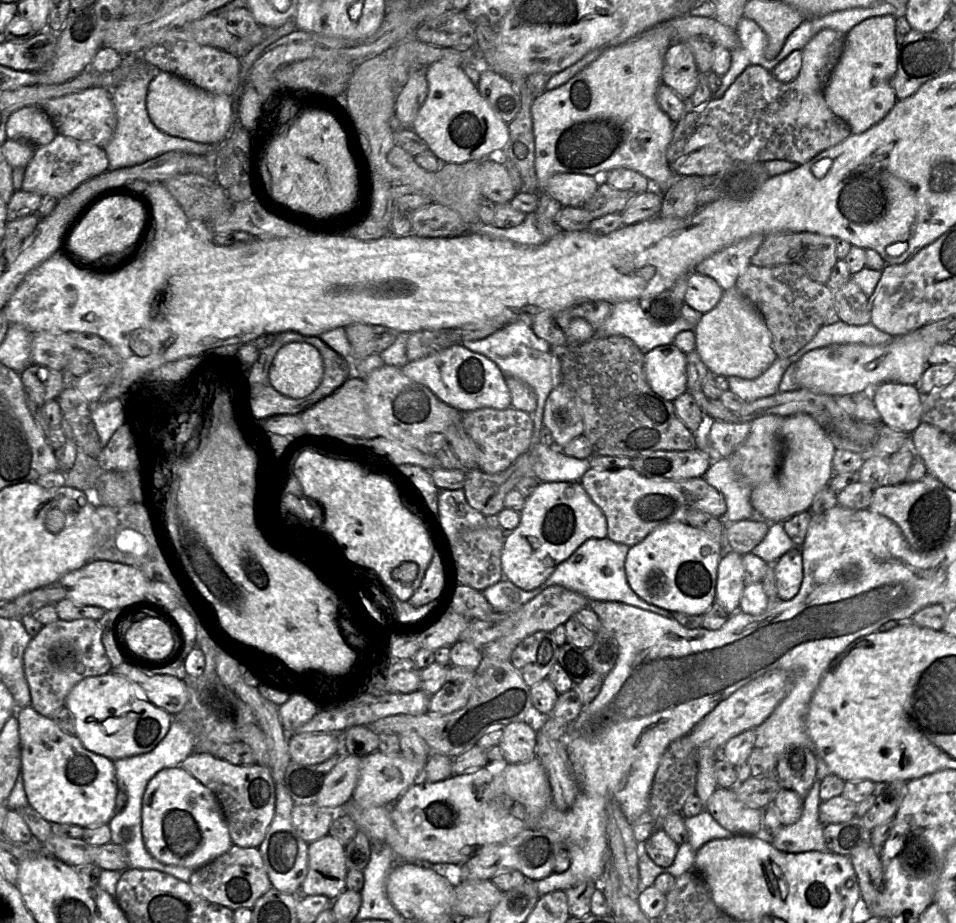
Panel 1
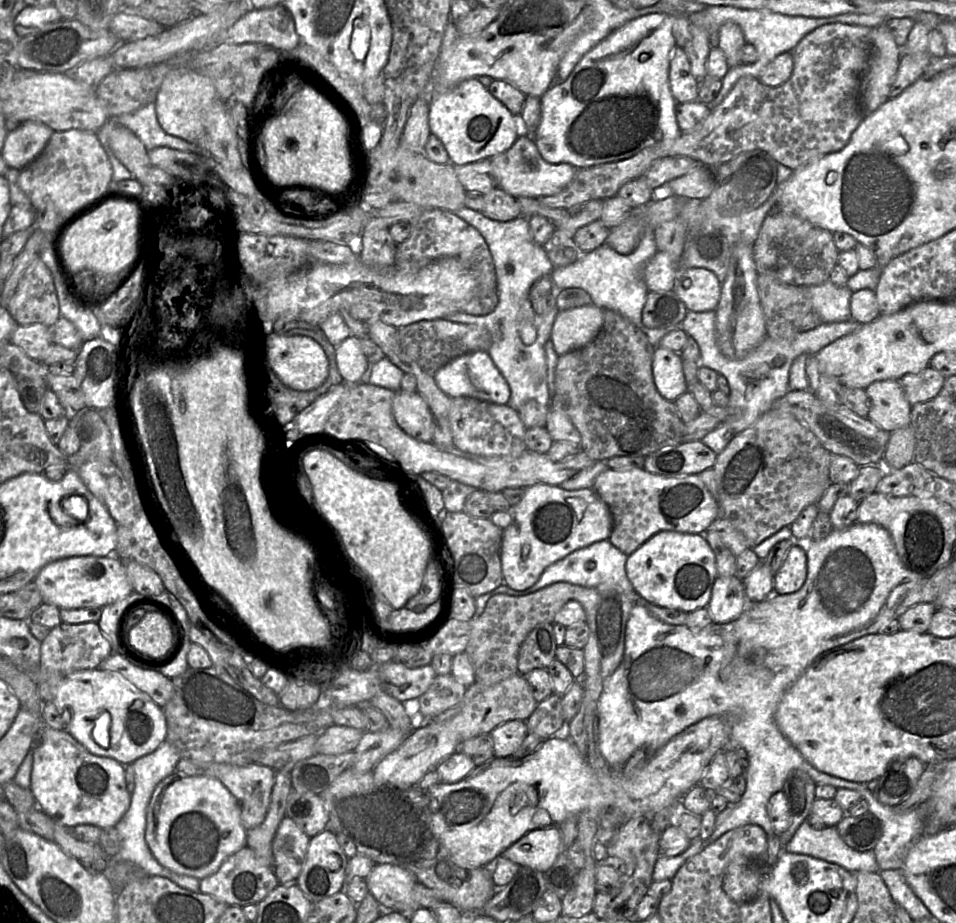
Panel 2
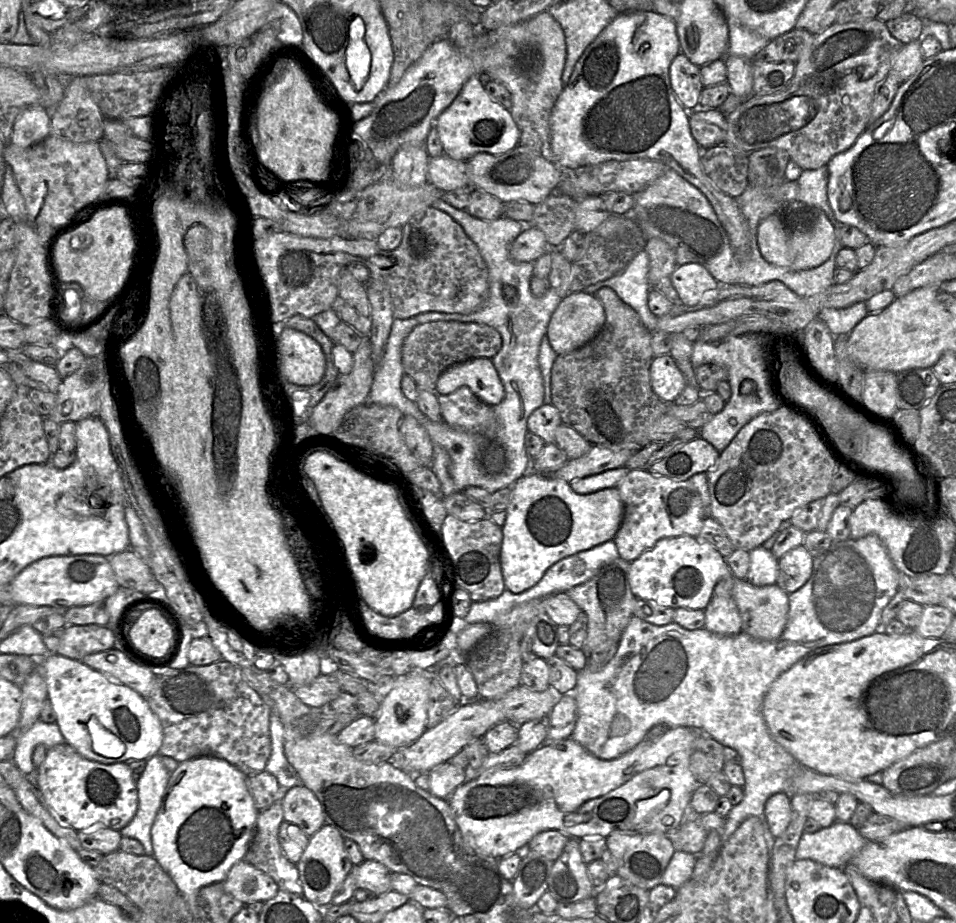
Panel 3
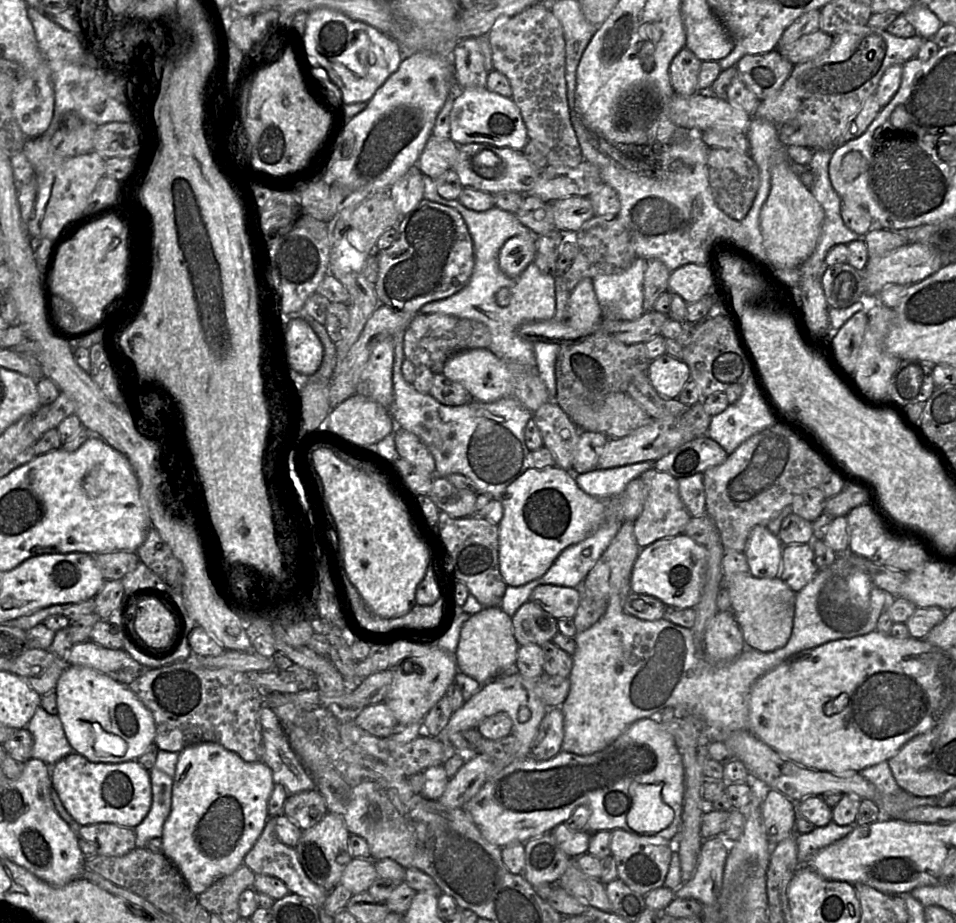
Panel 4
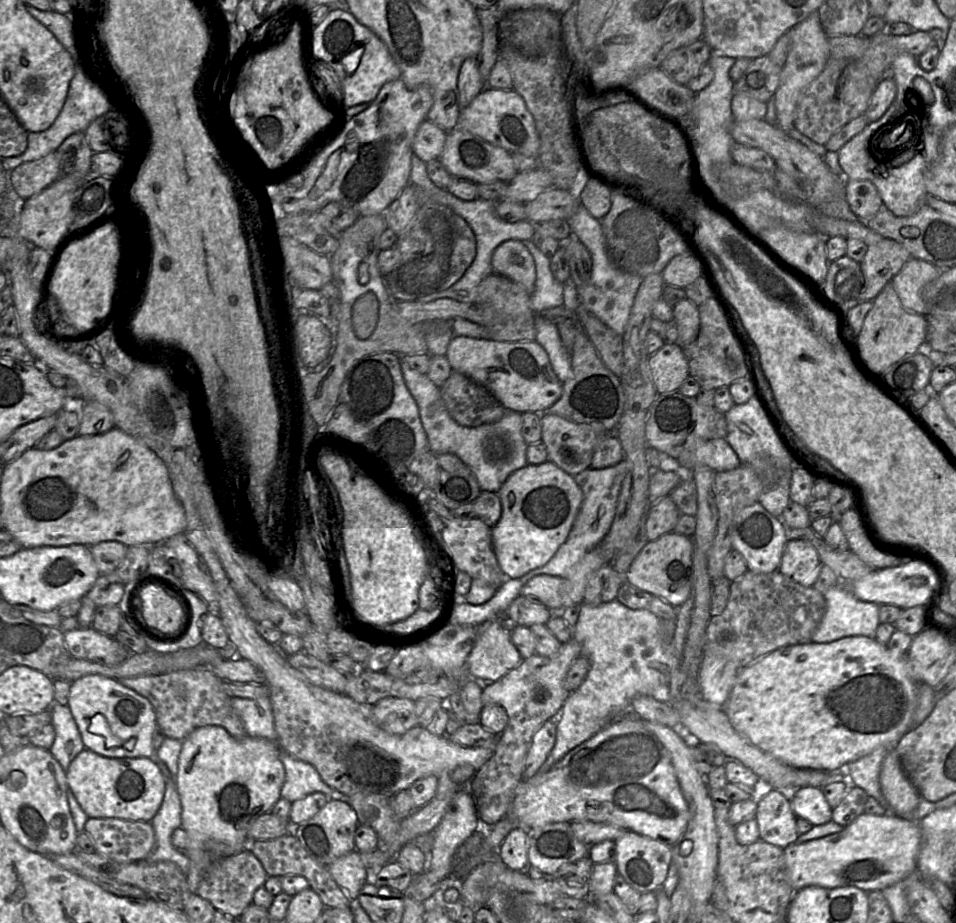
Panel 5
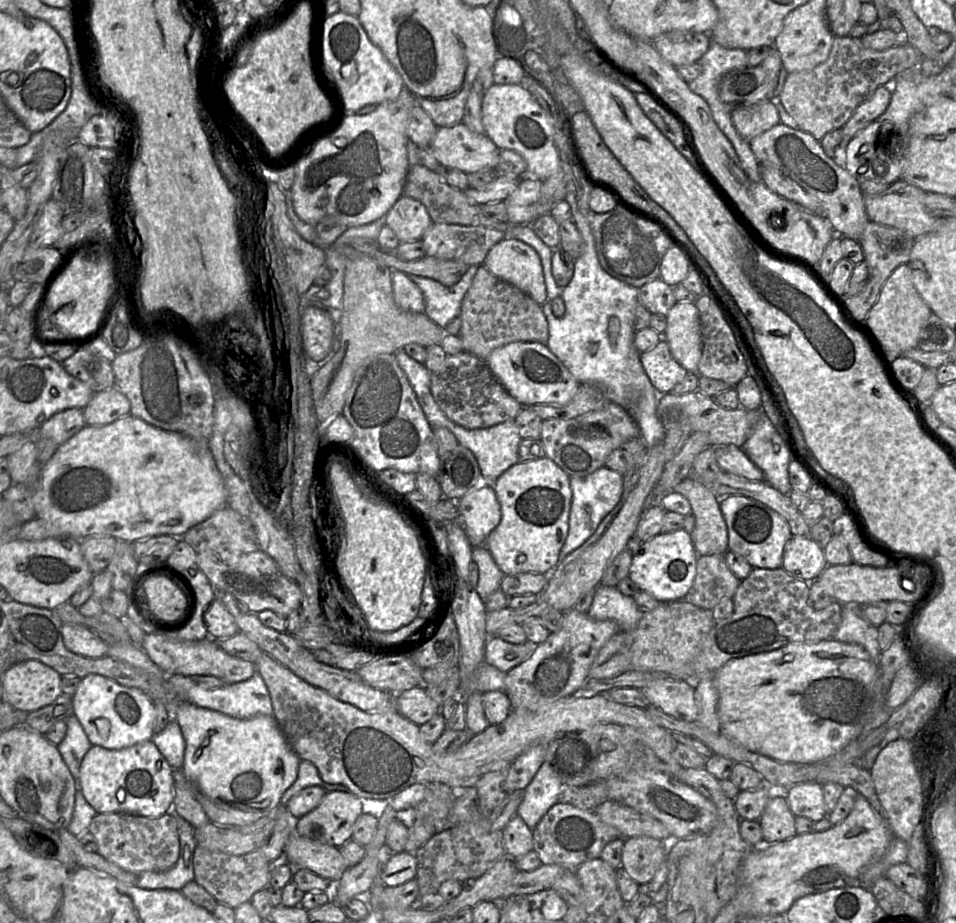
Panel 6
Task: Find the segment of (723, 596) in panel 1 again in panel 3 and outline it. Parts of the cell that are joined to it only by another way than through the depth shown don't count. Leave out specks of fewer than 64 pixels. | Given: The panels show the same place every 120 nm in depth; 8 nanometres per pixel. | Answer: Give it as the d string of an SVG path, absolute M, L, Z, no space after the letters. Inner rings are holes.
M715 596L704 609L704 628L721 636L742 632L742 619L733 598Z

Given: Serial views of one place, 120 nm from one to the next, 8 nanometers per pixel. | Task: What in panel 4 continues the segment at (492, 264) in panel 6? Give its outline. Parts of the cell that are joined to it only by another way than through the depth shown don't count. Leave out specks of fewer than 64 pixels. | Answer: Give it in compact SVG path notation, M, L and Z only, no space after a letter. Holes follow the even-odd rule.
M514 236L508 239L499 251L499 267L504 274L518 277L531 262L534 262L536 253L536 236Z

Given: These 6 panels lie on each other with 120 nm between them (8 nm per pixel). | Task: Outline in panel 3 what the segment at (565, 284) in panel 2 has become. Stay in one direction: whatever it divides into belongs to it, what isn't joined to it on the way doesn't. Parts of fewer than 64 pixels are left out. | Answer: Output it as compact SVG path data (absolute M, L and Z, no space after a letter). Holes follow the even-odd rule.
M644 249L632 259L621 274L592 284L583 291L594 295L603 287L611 288L624 303L639 315L642 323L653 334L656 332L658 318L648 307L648 296L651 290L648 272L649 256Z

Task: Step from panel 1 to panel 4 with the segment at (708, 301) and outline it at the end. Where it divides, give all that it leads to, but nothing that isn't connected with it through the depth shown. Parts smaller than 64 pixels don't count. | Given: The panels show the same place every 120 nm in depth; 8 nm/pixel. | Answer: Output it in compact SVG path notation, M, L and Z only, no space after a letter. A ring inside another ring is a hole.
M685 264L670 273L668 289L687 304L697 302L711 293L710 272L706 265Z

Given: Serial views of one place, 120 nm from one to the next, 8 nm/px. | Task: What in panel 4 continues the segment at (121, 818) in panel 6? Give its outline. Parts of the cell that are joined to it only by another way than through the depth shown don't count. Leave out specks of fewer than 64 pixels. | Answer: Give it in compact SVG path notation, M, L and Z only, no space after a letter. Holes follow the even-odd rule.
M113 823L82 825L77 834L90 842L101 856L122 856L136 848L134 828Z

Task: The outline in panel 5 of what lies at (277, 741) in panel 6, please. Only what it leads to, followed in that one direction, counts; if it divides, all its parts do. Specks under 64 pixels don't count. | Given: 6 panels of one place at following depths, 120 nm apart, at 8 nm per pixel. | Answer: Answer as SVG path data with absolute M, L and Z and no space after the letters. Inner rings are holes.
M207 725L196 728L182 740L174 781L182 808L180 828L187 833L187 847L183 852L189 859L186 878L190 891L194 893L203 871L210 864L248 847L251 842L248 835L250 826L259 816L268 813L281 798L285 769L277 742L249 735L238 739L221 726Z

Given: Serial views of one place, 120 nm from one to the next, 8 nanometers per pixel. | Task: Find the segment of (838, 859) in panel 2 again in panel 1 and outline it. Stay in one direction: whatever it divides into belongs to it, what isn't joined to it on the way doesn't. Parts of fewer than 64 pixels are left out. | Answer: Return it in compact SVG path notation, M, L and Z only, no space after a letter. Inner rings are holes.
M815 781L804 798L803 810L799 820L791 825L782 825L771 839L771 845L786 853L807 851L826 852L823 828L818 822L820 782Z

